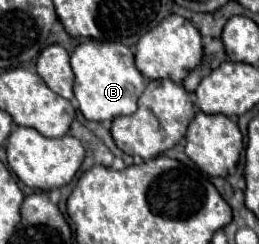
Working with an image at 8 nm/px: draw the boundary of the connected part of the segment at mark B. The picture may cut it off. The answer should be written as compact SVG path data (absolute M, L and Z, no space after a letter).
M87 40L71 52L71 68L75 74L73 92L79 102L79 110L87 120L103 122L115 116L133 114L137 98L145 90L145 78L133 64L133 52L121 42Z

